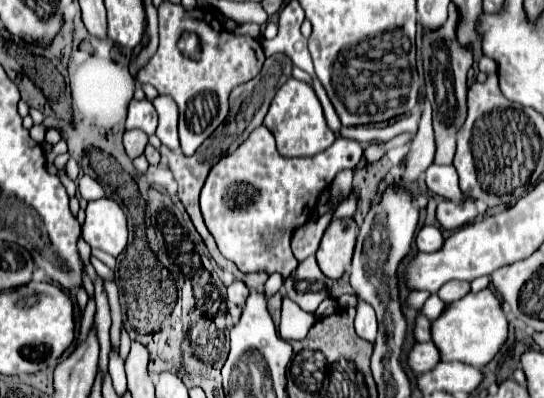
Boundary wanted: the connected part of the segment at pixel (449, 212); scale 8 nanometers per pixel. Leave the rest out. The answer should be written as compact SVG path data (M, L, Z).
M464 199L462 203L454 201L440 201L436 209L436 217L444 229L460 229L466 223L472 223L476 219L476 207L472 199Z

